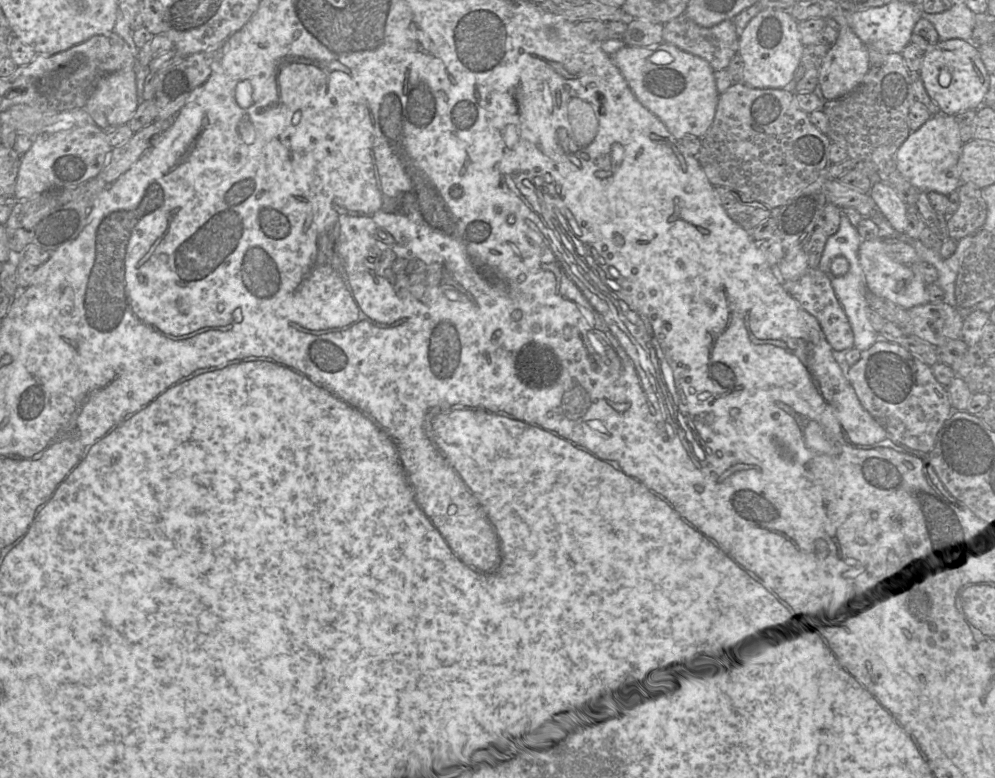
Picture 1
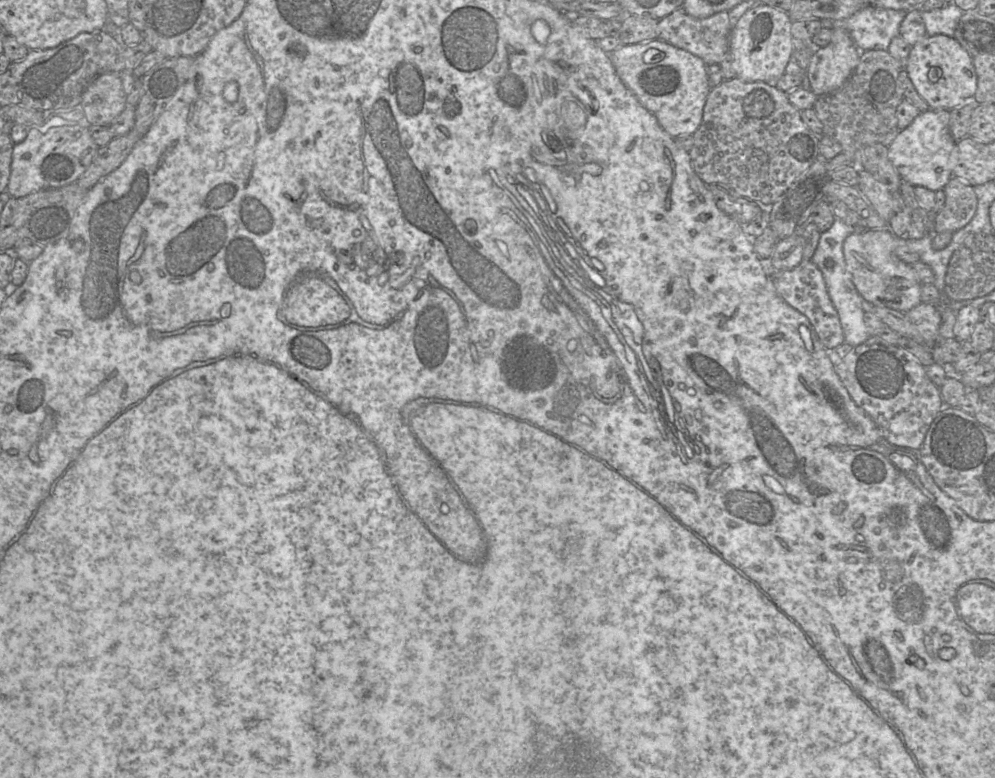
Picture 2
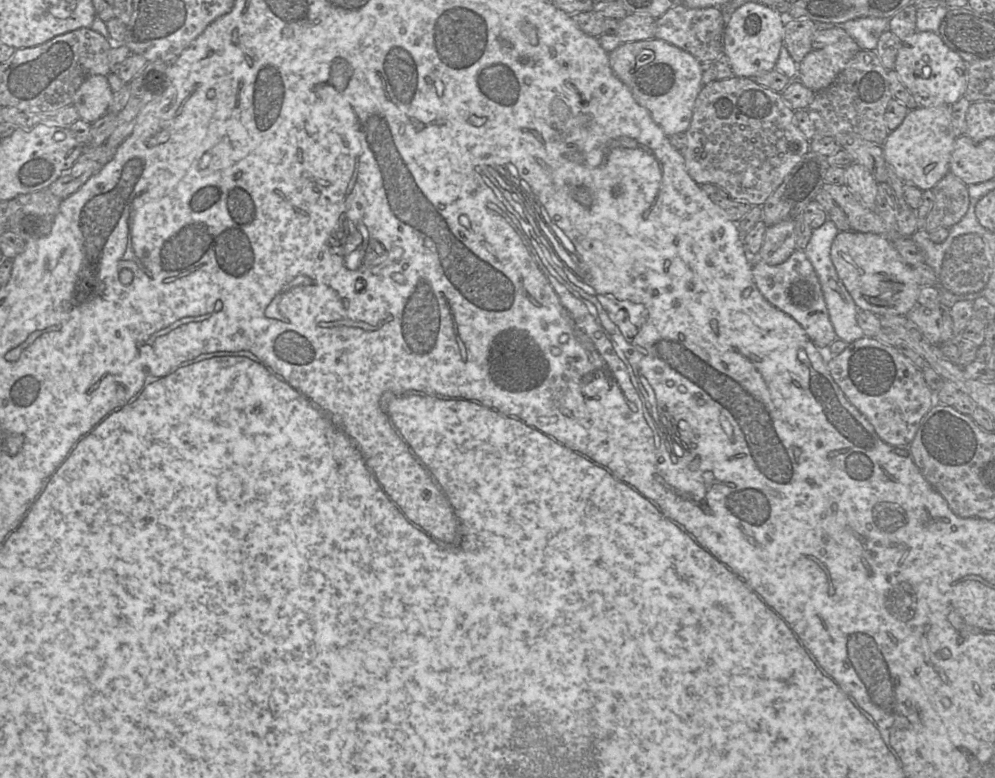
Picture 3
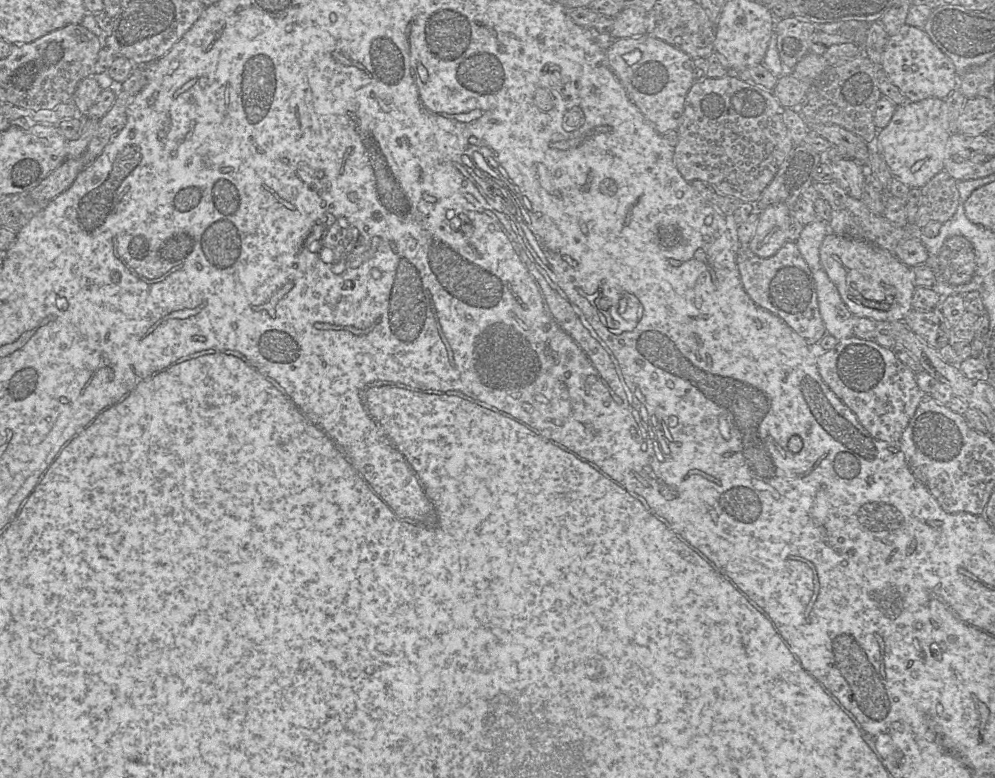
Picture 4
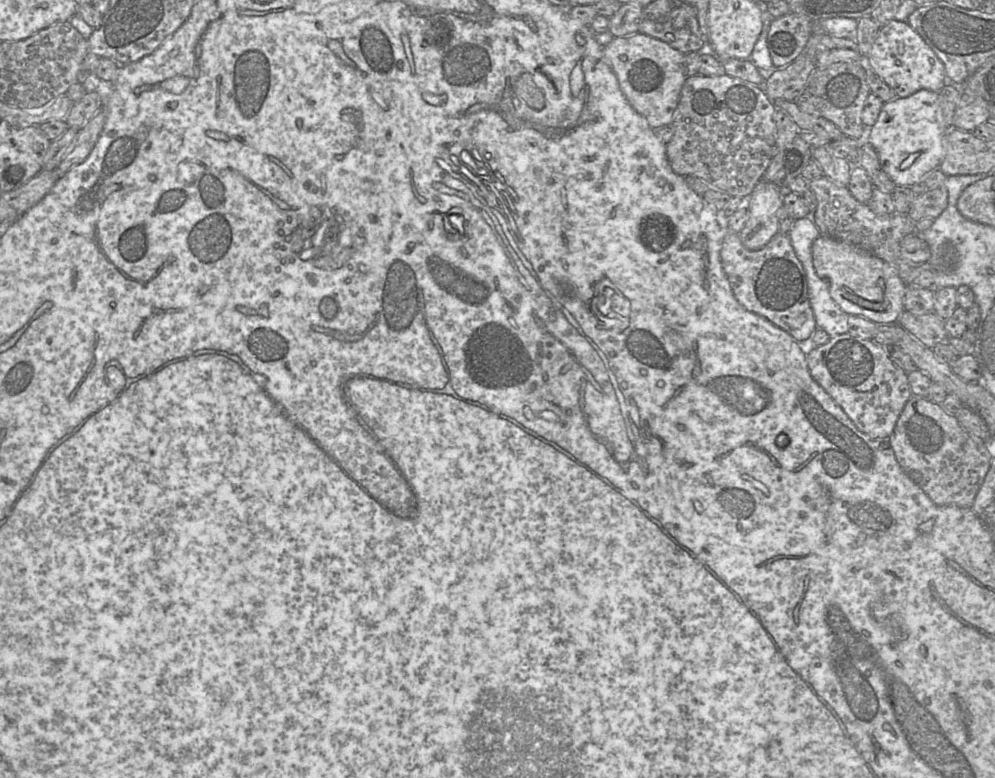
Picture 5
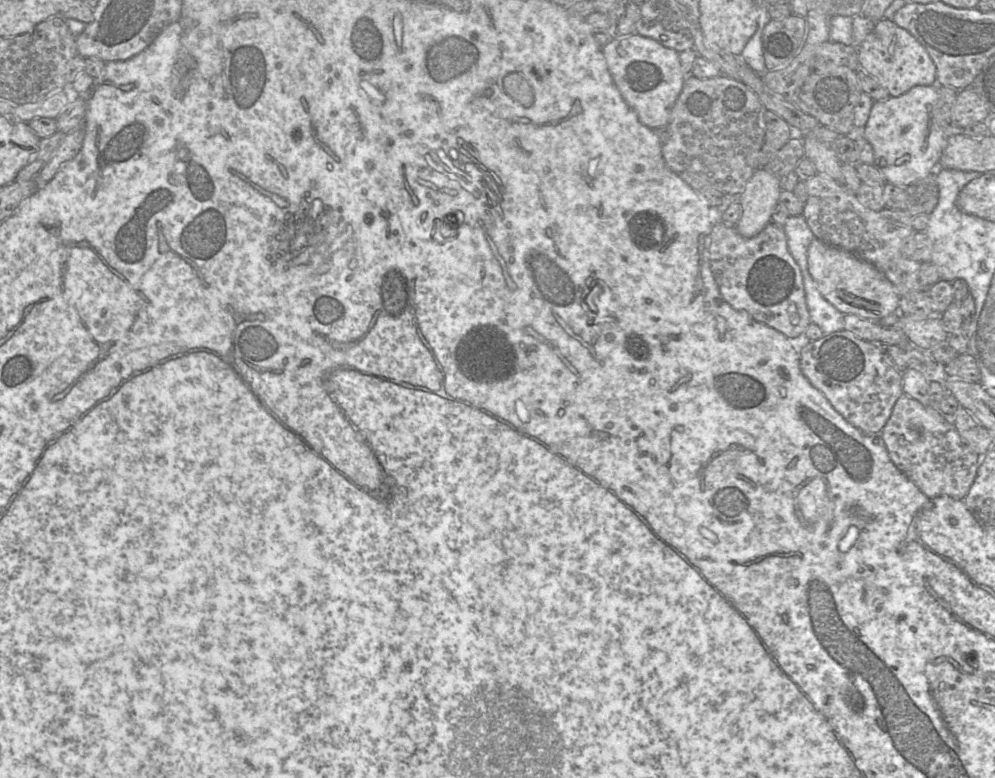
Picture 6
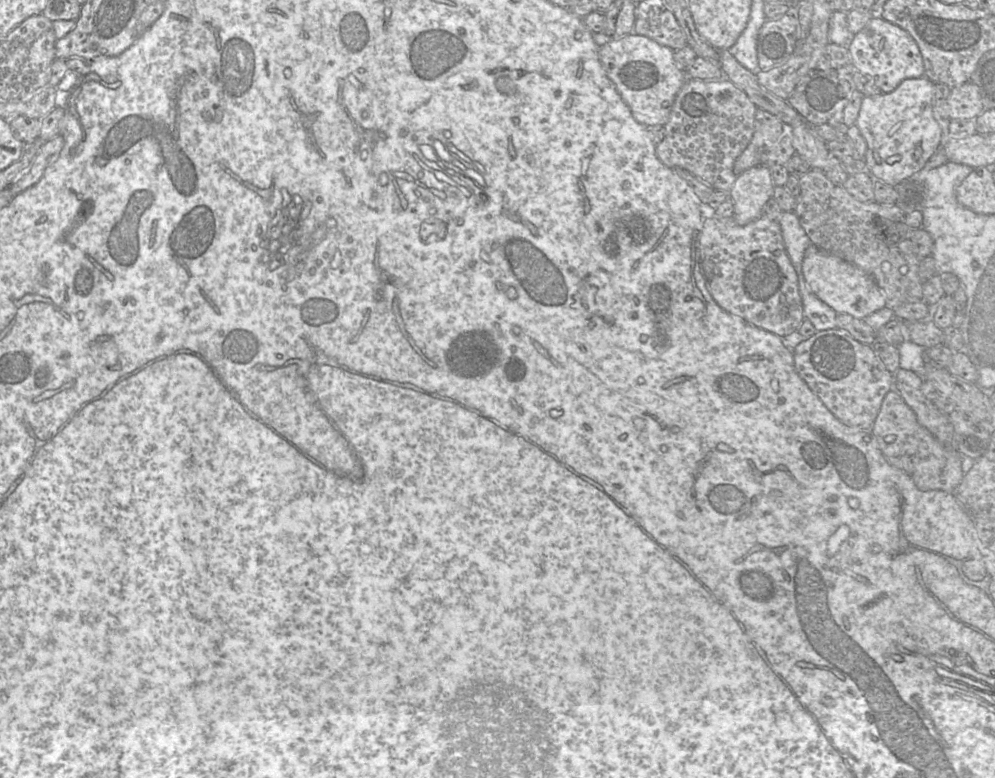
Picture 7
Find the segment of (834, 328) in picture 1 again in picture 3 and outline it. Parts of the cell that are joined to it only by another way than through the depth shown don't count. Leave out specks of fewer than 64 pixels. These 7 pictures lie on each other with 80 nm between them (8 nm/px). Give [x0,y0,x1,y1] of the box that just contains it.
[752,249,836,348]

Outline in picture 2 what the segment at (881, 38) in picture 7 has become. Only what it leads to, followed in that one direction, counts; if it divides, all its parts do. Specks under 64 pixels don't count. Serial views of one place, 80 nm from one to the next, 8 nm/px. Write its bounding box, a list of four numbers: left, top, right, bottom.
[905,34,977,110]

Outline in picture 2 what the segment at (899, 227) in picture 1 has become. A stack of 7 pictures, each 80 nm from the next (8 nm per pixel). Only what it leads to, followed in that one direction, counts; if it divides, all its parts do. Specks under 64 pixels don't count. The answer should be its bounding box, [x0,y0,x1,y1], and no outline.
[857,169,894,223]

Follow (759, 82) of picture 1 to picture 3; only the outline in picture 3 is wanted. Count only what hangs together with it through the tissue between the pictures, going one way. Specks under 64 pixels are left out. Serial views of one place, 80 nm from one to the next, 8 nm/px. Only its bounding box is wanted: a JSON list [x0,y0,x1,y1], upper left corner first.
[722,1,790,79]

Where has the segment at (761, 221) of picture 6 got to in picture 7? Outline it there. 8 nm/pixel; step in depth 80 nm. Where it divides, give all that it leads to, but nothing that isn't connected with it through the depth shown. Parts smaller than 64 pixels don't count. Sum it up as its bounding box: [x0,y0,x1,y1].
[729,165,774,225]

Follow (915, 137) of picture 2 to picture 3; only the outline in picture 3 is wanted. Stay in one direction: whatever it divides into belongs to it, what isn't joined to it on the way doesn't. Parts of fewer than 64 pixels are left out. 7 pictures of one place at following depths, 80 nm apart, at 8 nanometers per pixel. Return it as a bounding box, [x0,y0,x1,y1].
[882,107,955,191]

